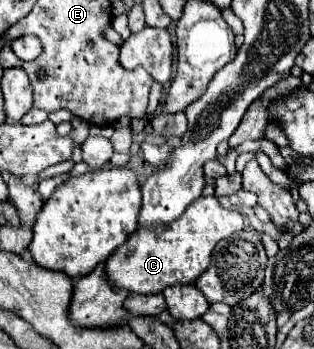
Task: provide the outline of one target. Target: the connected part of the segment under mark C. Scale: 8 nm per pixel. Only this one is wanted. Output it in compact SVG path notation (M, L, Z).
M199 196L173 222L135 230L135 234L131 234L131 238L105 262L107 278L119 288L139 294L163 292L175 284L191 284L207 270L215 244L243 230L243 226L243 216L237 210L221 208L215 196Z

